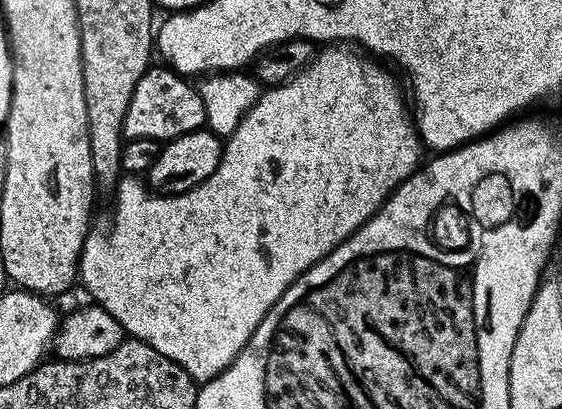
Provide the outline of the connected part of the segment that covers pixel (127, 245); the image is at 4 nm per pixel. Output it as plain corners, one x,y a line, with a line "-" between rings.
343,45
324,46
316,54
315,60
302,71
298,71
292,79
288,79
279,87
267,87
260,94
259,100
251,106
249,113
245,113
241,125
237,125
234,133
226,136
221,165
217,165
214,173
193,189
180,195
156,195
149,193
148,188
138,178
120,178
113,192
115,220
111,223
111,232
92,230
83,246
77,276
81,287
83,283
84,289
95,298
92,300
98,306
104,307
123,326
124,332
130,338
153,345
157,353
181,365
181,369
185,369
185,373
189,373
192,379
206,381
220,375
239,356
243,346
251,340
251,334
255,332
257,325
261,325
271,306
283,296
288,285
298,275
307,272
317,261
321,261
338,243
344,243
361,224
373,218
379,206
414,171
420,170
425,148
409,114
404,88
401,83
399,88
398,81
382,66
386,67
382,62
358,50
348,49

